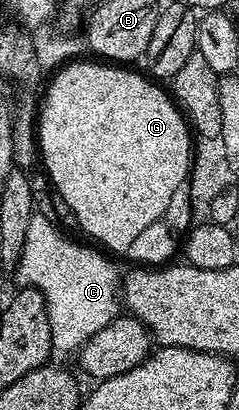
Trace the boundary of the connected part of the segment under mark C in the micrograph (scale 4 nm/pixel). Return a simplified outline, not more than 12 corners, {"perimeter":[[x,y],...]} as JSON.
{"perimeter":[[40,214],[18,283],[44,293],[53,354],[120,314],[120,271]]}

